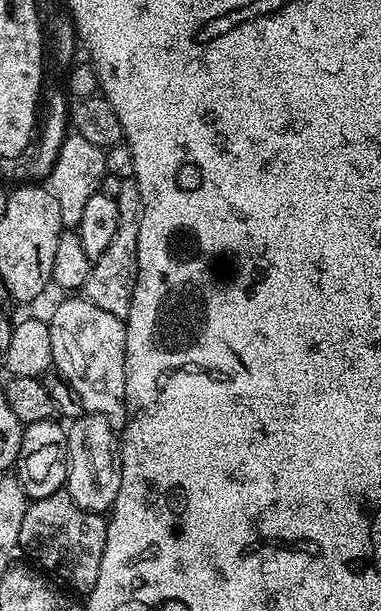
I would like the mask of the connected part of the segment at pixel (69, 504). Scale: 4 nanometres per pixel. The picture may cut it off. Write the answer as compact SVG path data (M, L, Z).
M64 490L49 494L49 498L28 503L25 519L21 521L19 548L36 569L56 581L64 580L72 584L80 594L86 594L93 590L93 586L97 586L106 537L107 520L98 512L81 510L81 506L77 506L77 502L73 502L70 494Z

